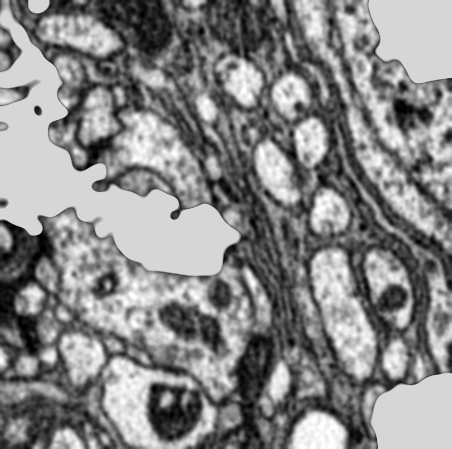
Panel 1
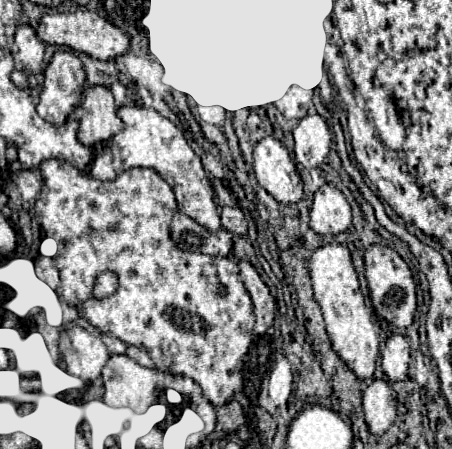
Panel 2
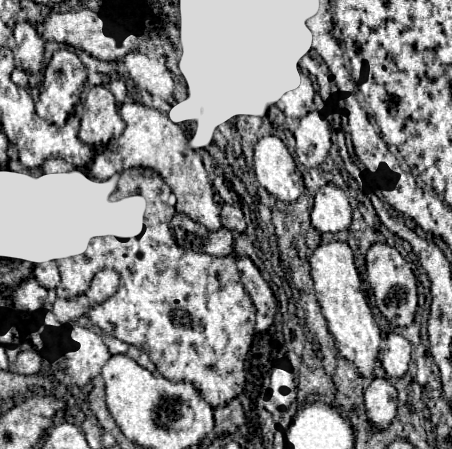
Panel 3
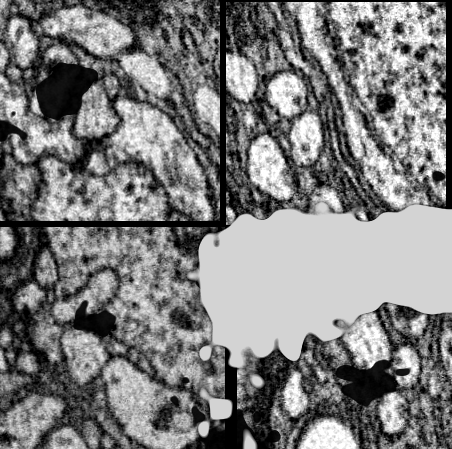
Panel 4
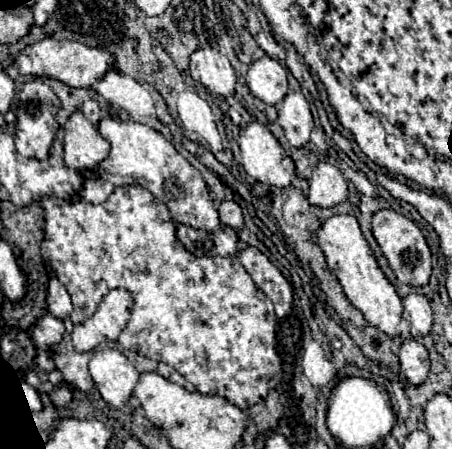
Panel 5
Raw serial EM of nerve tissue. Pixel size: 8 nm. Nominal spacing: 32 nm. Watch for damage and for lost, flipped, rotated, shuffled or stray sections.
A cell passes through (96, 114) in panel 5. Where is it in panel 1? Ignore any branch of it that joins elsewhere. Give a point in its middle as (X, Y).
(120, 94)

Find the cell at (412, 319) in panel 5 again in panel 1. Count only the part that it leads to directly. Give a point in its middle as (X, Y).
(394, 360)

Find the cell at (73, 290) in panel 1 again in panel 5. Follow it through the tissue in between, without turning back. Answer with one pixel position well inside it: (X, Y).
(205, 317)

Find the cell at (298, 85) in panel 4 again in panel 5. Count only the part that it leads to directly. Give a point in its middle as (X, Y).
(267, 80)

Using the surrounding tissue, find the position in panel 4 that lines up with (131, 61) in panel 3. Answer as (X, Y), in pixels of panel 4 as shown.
(125, 57)

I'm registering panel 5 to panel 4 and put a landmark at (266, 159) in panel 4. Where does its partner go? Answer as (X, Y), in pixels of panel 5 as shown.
(259, 150)

